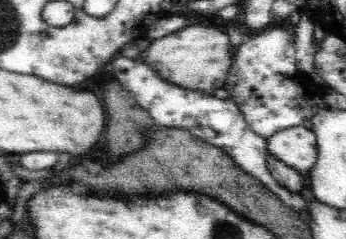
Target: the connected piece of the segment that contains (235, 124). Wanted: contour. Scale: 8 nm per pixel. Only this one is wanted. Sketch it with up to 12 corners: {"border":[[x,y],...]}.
{"border":[[113,56],[115,78],[153,125],[225,151],[287,207],[309,202],[275,182],[266,138],[231,98],[176,86],[147,62]]}

